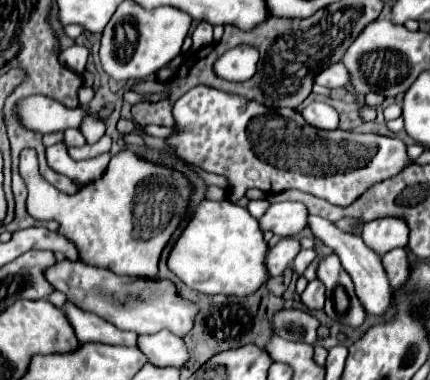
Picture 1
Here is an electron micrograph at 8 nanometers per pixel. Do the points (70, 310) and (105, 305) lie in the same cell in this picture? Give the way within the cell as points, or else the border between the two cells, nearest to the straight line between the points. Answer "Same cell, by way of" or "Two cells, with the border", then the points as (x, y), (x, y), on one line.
Two cells, with the border (68, 301), (71, 301), (76, 307), (80, 307), (80, 309), (97, 312), (102, 319), (109, 321), (122, 331), (133, 331), (139, 336)

